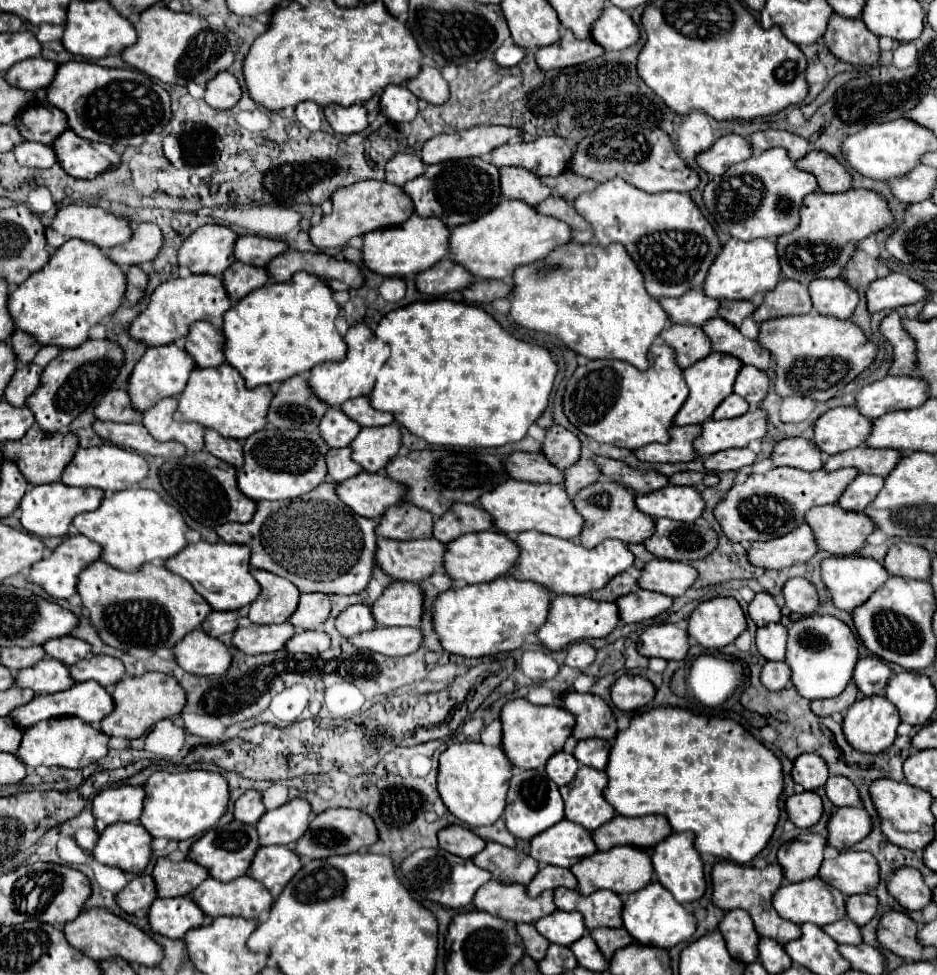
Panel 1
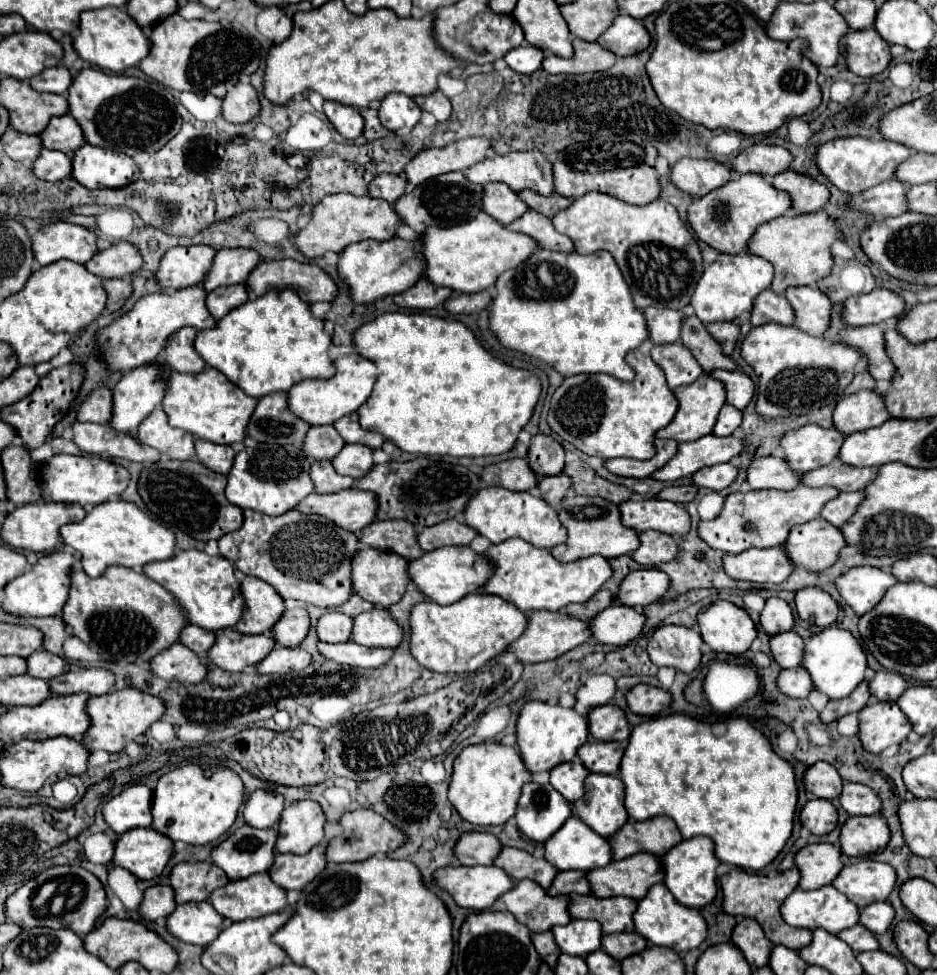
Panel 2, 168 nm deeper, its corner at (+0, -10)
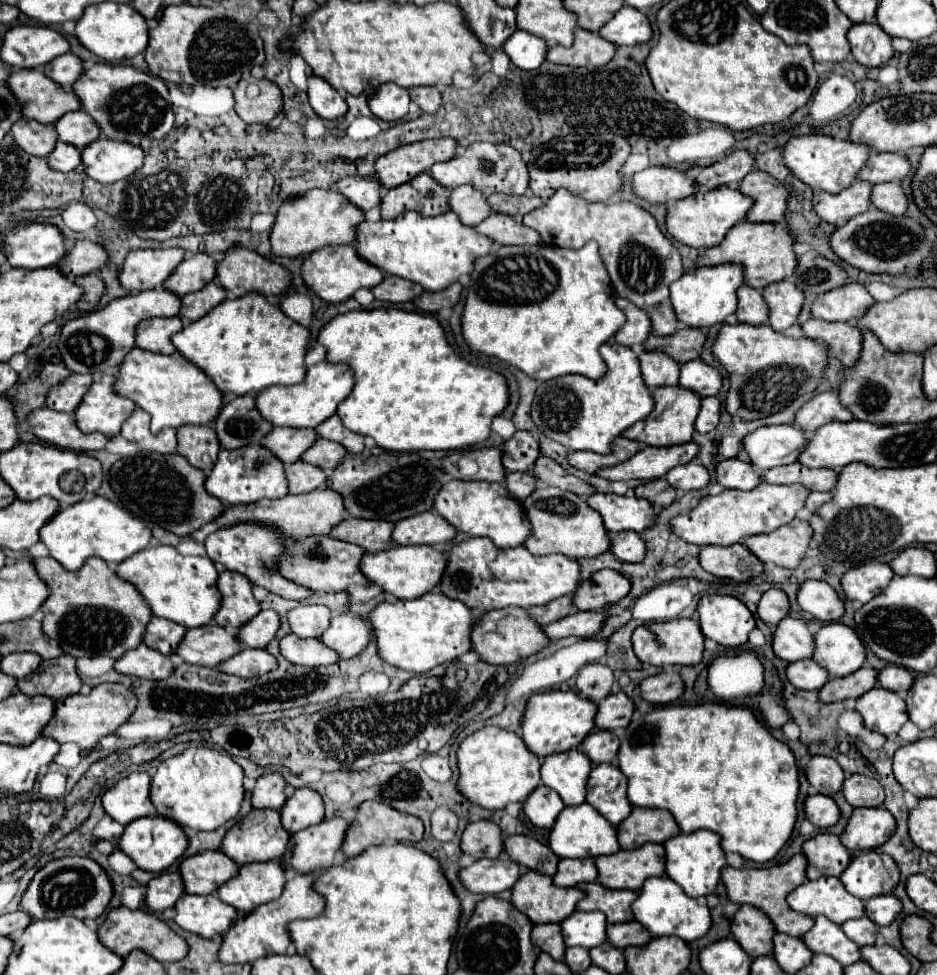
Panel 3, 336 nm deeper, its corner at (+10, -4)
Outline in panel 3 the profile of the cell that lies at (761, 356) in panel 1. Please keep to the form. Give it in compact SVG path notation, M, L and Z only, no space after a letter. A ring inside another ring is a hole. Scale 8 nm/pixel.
M662 302L662 306L652 308L650 318L654 320L654 332L660 336L676 334L678 330L678 318L674 314L674 308L670 302Z

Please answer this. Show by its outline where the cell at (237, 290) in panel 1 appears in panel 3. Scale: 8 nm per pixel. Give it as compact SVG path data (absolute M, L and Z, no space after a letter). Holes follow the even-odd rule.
M210 282L210 286L204 286L202 290L198 290L194 294L186 294L182 298L182 314L180 316L186 316L190 320L200 320L214 306L218 306L224 300L226 300L226 290L222 286Z

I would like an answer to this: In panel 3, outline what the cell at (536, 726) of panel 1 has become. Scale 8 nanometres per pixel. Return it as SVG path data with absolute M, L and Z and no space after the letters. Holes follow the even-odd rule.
M554 690L542 692L528 698L524 714L522 714L522 740L526 748L536 754L540 760L554 752L566 752L578 748L578 742L594 728L596 704L578 698L574 690Z

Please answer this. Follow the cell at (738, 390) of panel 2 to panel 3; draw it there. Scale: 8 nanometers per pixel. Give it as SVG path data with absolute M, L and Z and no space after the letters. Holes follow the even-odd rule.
M690 360L682 364L678 384L698 392L702 398L716 396L722 390L722 374L702 360Z

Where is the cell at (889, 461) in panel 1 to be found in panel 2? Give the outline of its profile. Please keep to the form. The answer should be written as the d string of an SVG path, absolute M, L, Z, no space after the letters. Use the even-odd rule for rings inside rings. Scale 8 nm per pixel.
M834 462L802 474L802 482L806 486L834 486L840 492L852 492L852 490L864 490L874 476L876 468L852 468Z

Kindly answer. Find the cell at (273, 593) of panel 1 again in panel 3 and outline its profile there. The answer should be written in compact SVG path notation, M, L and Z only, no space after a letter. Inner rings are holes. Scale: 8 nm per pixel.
M226 570L218 576L218 590L222 592L222 606L214 616L218 626L236 632L258 614L260 602L254 598L246 576Z

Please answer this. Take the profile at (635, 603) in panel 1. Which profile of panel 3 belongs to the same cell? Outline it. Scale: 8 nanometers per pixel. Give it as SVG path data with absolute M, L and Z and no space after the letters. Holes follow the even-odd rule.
M602 610L598 612L574 612L558 622L552 622L544 626L544 632L548 638L566 638L566 636L578 636L578 638L590 638L596 636L606 622L606 616Z

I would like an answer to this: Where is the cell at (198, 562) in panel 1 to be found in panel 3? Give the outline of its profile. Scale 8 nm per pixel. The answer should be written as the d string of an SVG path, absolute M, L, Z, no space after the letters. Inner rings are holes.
M148 546L146 550L126 558L126 562L120 562L116 574L140 590L154 616L172 620L186 628L210 624L222 606L222 594L216 586L218 570L214 562L202 556L182 556L172 546Z

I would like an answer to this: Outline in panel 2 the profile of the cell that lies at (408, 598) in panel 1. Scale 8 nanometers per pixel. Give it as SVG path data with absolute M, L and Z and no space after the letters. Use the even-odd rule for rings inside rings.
M368 610L364 614L358 614L354 618L354 626L352 626L352 642L360 644L360 646L368 646L368 648L396 648L402 642L402 628L392 620L392 616L388 614L388 610Z

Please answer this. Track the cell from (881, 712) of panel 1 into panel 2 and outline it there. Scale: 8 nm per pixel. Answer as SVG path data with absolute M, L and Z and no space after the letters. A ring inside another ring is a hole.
M874 700L858 712L860 740L872 754L884 752L892 744L900 744L912 730L910 720L896 702Z

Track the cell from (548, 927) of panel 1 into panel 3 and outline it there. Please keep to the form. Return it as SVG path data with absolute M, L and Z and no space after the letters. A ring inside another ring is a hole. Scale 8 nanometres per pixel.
M572 912L560 922L564 944L594 948L606 940L606 918L602 912Z

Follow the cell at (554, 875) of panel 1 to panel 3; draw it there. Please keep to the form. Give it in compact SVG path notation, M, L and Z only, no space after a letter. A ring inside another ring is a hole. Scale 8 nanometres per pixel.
M562 858L558 862L558 872L554 874L554 884L556 886L576 886L582 882L594 882L598 876L594 860L582 858L582 860L570 860Z

